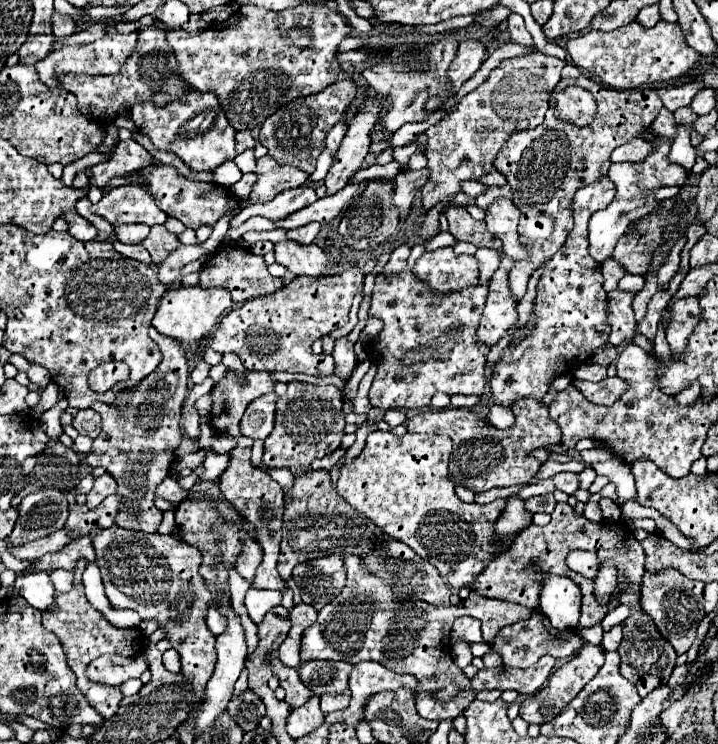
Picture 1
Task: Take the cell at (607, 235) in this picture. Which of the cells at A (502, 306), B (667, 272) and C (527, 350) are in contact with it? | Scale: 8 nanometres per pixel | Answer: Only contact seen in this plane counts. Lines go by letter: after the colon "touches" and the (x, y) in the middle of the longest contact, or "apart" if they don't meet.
A: apart
B: apart
C: touches (592, 214)

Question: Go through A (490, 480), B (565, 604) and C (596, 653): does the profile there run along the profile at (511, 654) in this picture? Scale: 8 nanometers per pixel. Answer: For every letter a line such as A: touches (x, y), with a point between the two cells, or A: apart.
A: apart
B: touches (551, 623)
C: touches (578, 651)

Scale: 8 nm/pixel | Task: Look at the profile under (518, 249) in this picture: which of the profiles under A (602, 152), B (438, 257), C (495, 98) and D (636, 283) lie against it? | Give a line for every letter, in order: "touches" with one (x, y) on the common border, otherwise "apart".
A: touches (521, 234)
B: apart
C: apart
D: apart

